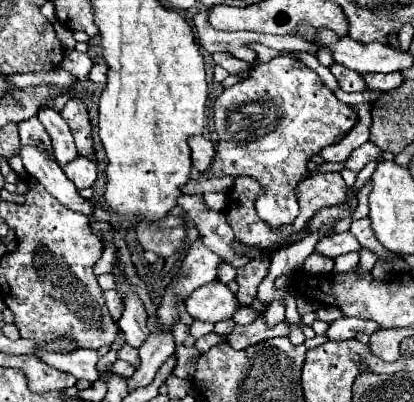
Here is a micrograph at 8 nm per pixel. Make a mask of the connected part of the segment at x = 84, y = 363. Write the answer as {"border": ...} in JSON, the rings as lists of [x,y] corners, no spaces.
{"border":[[[78,349],[65,354],[39,351],[37,356],[48,365],[71,373],[77,380],[95,382],[99,379],[98,373],[91,373],[95,372],[99,361],[98,350]]]}

